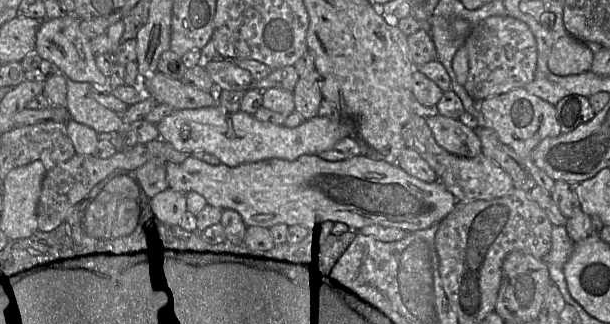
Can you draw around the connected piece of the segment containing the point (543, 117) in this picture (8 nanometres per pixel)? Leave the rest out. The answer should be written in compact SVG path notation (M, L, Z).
M517 88L508 93L484 99L480 104L484 127L496 132L502 143L510 147L525 163L535 181L547 192L551 192L555 180L535 165L531 158L533 149L545 138L558 137L562 134L557 120L556 107L549 102Z

